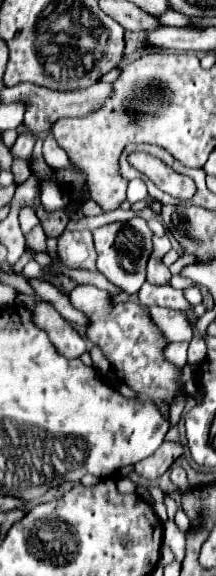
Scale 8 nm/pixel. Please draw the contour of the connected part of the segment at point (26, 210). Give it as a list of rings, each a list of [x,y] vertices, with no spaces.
[[[23,206],[21,212],[19,212],[19,222],[21,222],[21,230],[23,230],[23,234],[27,234],[27,232],[39,222],[39,218],[37,218],[37,214],[35,214],[33,208]]]

